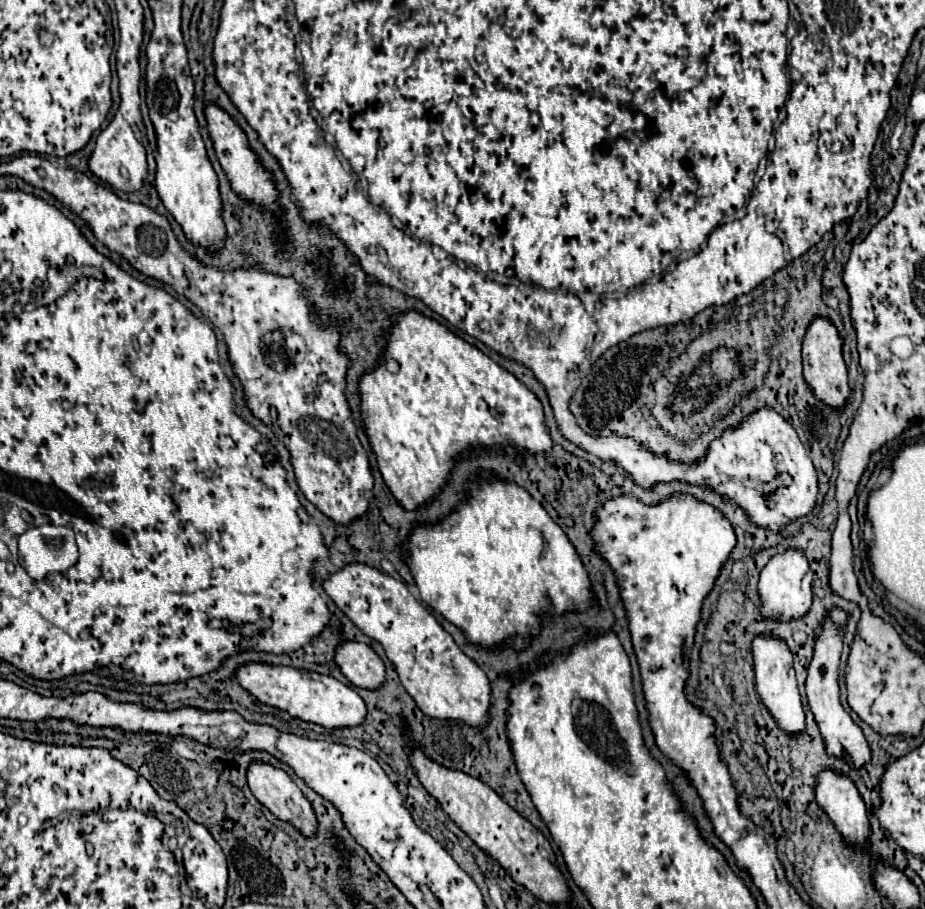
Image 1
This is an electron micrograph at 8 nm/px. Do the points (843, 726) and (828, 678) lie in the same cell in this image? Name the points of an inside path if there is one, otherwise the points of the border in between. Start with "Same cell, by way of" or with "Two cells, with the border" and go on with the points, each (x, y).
Same cell, by way of (838, 731)

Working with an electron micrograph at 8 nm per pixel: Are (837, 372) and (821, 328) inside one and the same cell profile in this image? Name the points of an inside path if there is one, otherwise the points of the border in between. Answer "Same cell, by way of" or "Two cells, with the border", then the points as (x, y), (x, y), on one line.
Same cell, by way of (832, 351)

